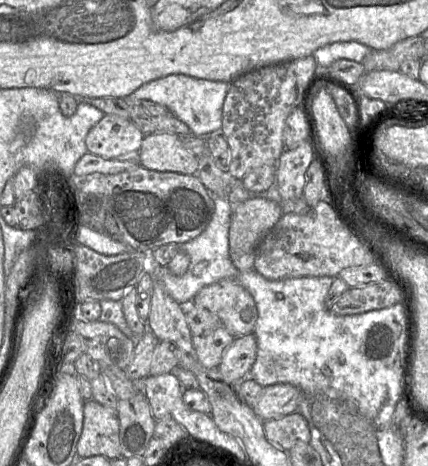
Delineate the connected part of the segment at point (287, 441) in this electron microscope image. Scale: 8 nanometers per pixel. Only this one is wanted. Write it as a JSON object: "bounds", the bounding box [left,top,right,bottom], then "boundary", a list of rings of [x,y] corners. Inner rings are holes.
{"bounds":[264,412,310,450],"boundary":[[[294,412],[277,419],[264,421],[267,439],[279,449],[290,450],[296,444],[310,442],[310,429],[306,419]]]}

